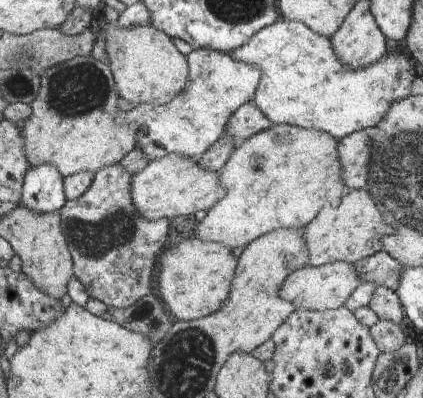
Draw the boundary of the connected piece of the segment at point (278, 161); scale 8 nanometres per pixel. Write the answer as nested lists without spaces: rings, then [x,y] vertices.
[[[274,124],[272,128],[239,143],[221,172],[220,178],[223,188],[227,188],[227,195],[200,217],[197,237],[237,249],[247,247],[252,241],[276,229],[305,228],[327,204],[339,205],[348,190],[339,144],[340,140],[326,131],[291,124]]]

